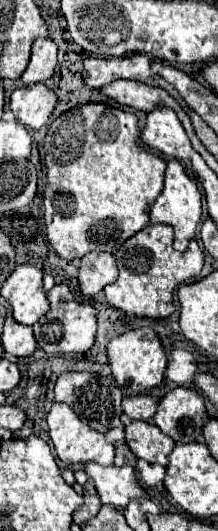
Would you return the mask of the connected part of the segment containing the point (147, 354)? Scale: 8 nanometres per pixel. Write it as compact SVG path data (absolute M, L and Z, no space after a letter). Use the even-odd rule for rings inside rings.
M138 328L138 330L130 330L112 338L106 346L106 356L108 356L108 364L112 368L112 376L116 384L132 390L134 394L142 394L144 390L154 388L164 380L168 362L166 362L162 344L152 328Z

